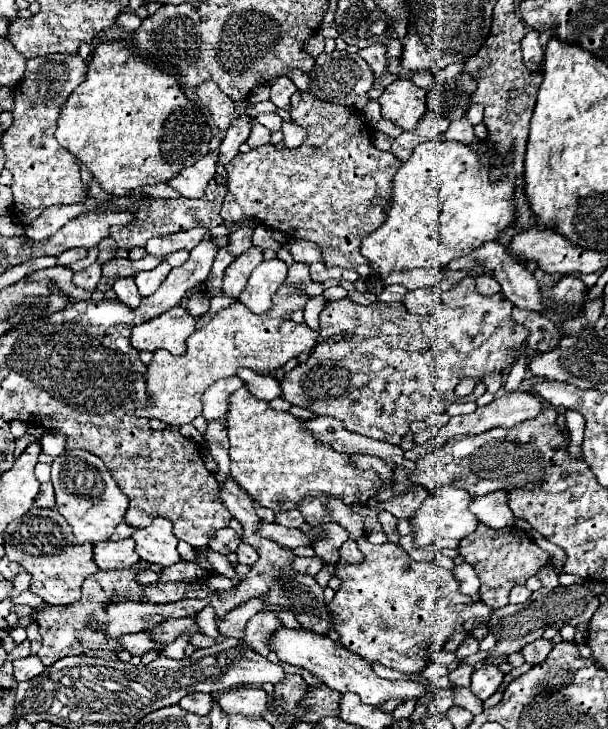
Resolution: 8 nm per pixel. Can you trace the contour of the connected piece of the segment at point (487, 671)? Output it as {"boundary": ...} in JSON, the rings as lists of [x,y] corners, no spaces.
{"boundary":[[[494,664],[478,666],[478,668],[472,672],[470,690],[472,690],[480,700],[486,700],[488,696],[492,696],[492,694],[498,690],[498,686],[502,684],[502,678],[504,678],[504,674],[498,670],[498,666],[494,666]]]}

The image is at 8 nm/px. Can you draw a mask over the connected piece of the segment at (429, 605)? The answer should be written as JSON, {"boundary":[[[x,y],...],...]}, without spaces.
{"boundary":[[[308,496],[298,508],[302,510],[304,520],[312,526],[318,526],[322,522],[336,522],[342,528],[346,528],[350,532],[350,538],[358,542],[358,548],[362,550],[366,558],[364,564],[354,564],[354,566],[336,564],[336,576],[342,580],[342,586],[334,594],[328,606],[330,606],[330,612],[336,616],[334,630],[340,634],[342,646],[358,654],[368,664],[380,662],[388,668],[394,668],[406,674],[422,672],[424,666],[430,662],[432,654],[440,650],[452,634],[458,634],[458,632],[470,634],[478,626],[488,626],[486,616],[490,616],[492,608],[480,602],[478,596],[476,598],[464,596],[458,590],[458,580],[452,574],[452,570],[440,568],[434,562],[414,562],[398,544],[390,544],[390,542],[382,546],[370,544],[364,534],[364,520],[356,512],[352,512],[352,508],[346,506],[342,500],[336,500],[334,496]]]}

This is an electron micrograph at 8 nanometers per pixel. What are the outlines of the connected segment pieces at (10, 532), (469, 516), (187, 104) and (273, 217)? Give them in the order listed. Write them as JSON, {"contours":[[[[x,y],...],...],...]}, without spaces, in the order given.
{"contours":[[[[30,508],[22,518],[8,524],[4,532],[6,558],[16,560],[30,576],[30,590],[44,598],[48,604],[66,606],[80,598],[82,582],[98,572],[92,558],[92,544],[76,544],[74,534],[58,510]]],[[[444,486],[442,492],[428,496],[428,500],[424,500],[424,504],[414,512],[414,516],[410,516],[410,524],[412,524],[412,532],[414,532],[414,544],[418,548],[426,548],[432,546],[436,540],[442,538],[454,538],[460,540],[468,534],[474,532],[478,518],[468,510],[472,496],[464,490],[456,490],[450,486]]],[[[104,42],[96,46],[86,70],[86,80],[64,102],[56,130],[58,144],[62,144],[78,164],[88,166],[100,186],[116,198],[142,186],[172,180],[208,152],[208,138],[212,138],[212,132],[202,110],[182,94],[176,78],[142,62],[122,42]]],[[[296,92],[292,96],[292,110],[290,110],[290,116],[292,116],[292,122],[302,126],[306,132],[308,132],[308,138],[302,146],[298,148],[286,148],[286,150],[276,150],[274,146],[258,146],[254,150],[250,150],[248,154],[238,154],[234,158],[234,164],[230,164],[230,172],[228,172],[228,192],[224,196],[224,204],[222,204],[222,210],[220,210],[220,216],[224,222],[238,222],[242,218],[256,218],[260,220],[262,224],[266,224],[268,228],[272,230],[278,230],[278,232],[284,232],[286,236],[290,238],[296,238],[296,240],[310,240],[310,242],[316,242],[322,250],[322,256],[324,256],[324,264],[326,268],[334,268],[334,266],[340,266],[340,268],[348,268],[348,270],[356,270],[360,274],[362,280],[368,280],[372,276],[372,270],[370,270],[370,264],[368,260],[360,254],[360,242],[370,234],[374,232],[378,226],[384,224],[388,212],[390,212],[390,206],[392,206],[392,176],[394,172],[400,168],[400,160],[390,154],[390,152],[382,152],[378,150],[372,140],[370,140],[370,132],[368,128],[364,126],[362,118],[360,118],[360,112],[354,110],[354,108],[346,108],[346,106],[340,106],[340,104],[330,104],[330,102],[324,102],[316,96],[310,96],[308,92]]]]}

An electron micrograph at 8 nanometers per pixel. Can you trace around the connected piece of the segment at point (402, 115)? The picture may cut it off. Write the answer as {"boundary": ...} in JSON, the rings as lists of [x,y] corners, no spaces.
{"boundary":[[[394,80],[378,98],[382,106],[382,118],[394,122],[402,130],[414,130],[418,120],[426,114],[426,90],[418,88],[412,80]]]}

